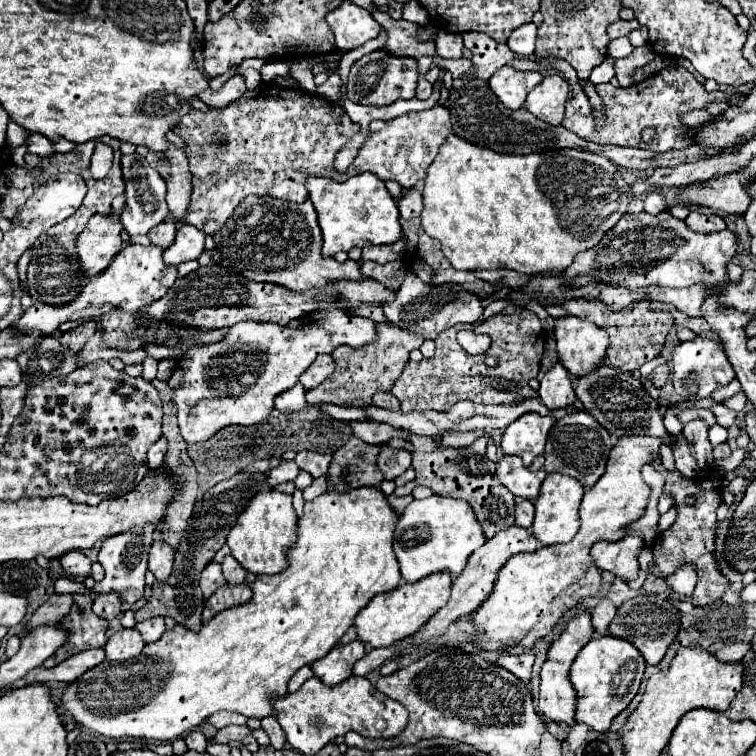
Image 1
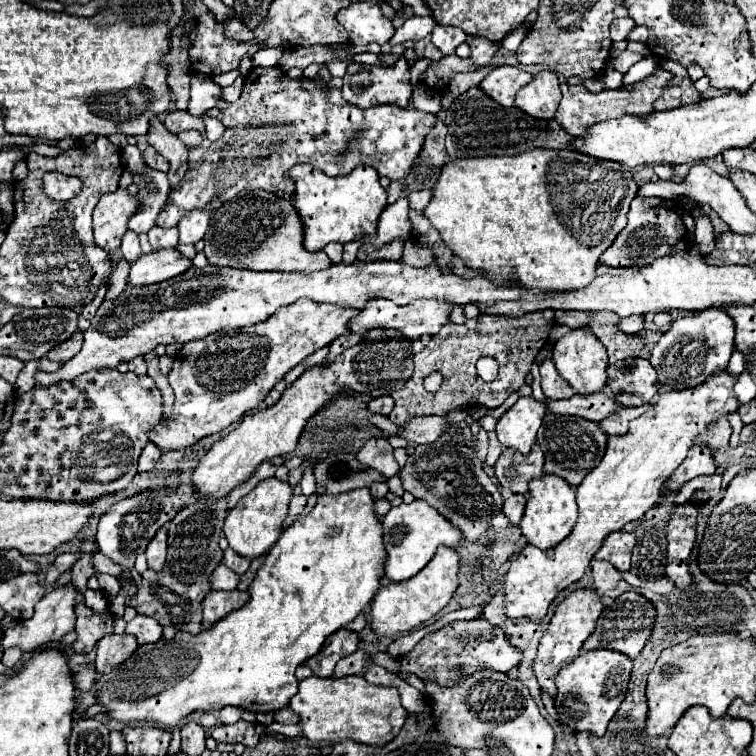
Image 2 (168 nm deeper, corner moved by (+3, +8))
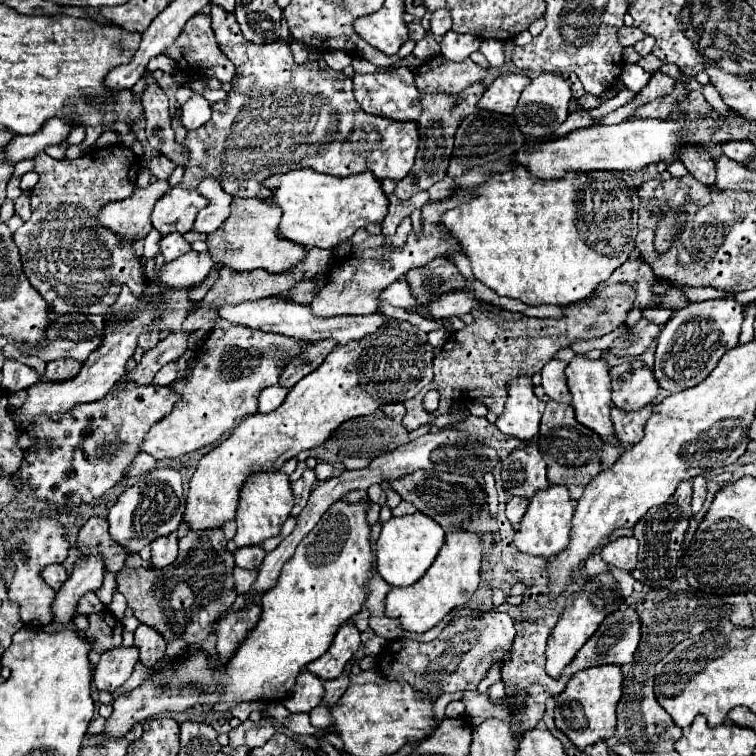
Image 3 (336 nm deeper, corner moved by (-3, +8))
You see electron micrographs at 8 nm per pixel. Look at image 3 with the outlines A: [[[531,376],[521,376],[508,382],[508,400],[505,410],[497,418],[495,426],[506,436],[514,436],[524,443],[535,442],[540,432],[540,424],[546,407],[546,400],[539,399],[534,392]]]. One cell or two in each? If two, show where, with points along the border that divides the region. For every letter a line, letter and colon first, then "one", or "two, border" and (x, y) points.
A: one

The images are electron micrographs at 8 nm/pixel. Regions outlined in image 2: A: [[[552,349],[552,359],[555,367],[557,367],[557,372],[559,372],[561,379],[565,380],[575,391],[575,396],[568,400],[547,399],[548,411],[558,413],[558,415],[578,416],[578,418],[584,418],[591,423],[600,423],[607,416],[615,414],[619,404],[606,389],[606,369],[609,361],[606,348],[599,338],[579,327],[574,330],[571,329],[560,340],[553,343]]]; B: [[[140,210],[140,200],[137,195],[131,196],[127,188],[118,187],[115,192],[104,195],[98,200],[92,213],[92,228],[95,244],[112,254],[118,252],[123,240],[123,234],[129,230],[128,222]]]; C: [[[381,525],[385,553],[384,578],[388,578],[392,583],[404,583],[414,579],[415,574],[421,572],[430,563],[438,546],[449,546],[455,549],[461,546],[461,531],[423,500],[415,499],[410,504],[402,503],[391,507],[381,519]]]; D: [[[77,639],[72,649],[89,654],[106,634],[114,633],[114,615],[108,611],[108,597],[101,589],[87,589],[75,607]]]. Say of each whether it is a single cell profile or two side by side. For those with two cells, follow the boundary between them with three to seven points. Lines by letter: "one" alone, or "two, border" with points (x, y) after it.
A: two, border (606, 389), (588, 395), (575, 394)
B: one
C: one
D: two, border (80, 600), (92, 610), (107, 611)

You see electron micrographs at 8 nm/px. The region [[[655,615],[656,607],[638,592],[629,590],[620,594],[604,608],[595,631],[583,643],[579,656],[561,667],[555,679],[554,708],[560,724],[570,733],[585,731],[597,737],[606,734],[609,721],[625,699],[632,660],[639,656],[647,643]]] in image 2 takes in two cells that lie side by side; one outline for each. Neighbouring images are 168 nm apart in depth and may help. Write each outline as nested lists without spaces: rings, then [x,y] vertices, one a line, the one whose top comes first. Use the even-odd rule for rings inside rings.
[[[629,590],[619,597],[613,598],[610,605],[606,605],[602,615],[598,618],[595,631],[581,647],[581,652],[594,651],[598,649],[611,650],[625,655],[626,658],[634,660],[639,656],[644,645],[647,643],[648,636],[651,633],[653,621],[655,620],[656,607],[646,599],[640,596],[638,592]]]
[[[598,649],[588,652],[580,652],[579,656],[569,664],[562,666],[555,679],[557,693],[554,699],[554,708],[559,722],[570,733],[587,732],[597,737],[606,734],[609,721],[613,719],[621,702],[625,699],[628,690],[632,660],[620,655],[619,652]]]

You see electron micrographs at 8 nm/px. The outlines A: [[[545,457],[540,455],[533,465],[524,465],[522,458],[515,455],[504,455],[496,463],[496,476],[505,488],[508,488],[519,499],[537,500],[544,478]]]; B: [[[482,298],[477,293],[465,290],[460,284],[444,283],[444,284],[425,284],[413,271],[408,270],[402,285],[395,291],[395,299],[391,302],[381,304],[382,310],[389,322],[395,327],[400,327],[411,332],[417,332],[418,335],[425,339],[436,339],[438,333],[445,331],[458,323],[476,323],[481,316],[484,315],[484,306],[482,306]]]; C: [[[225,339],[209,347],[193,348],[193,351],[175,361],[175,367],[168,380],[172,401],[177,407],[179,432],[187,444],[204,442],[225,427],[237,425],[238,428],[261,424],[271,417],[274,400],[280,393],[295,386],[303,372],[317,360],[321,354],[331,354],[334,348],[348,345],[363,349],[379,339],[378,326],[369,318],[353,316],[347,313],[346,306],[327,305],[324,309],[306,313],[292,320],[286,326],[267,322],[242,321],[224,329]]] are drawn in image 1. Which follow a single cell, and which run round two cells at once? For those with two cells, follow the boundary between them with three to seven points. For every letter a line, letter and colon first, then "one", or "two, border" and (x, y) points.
A: one
B: one
C: one

